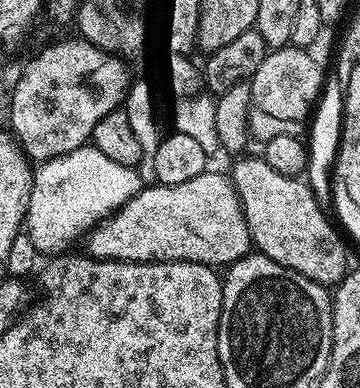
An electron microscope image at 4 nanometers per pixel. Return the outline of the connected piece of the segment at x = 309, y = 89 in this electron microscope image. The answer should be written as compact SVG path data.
M288 46L268 51L261 66L249 80L251 86L251 134L259 142L281 134L302 137L316 109L325 83L318 60L303 46Z

